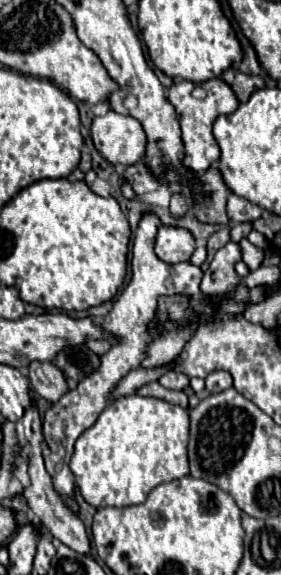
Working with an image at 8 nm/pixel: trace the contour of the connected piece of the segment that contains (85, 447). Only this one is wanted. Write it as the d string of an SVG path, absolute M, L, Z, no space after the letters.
M132 394L110 402L100 412L98 420L74 444L70 470L84 500L94 508L134 506L134 504L142 504L154 486L176 478L184 478L188 474L188 456L186 456L188 426L190 426L188 410L158 398L148 398L148 396L144 398Z

